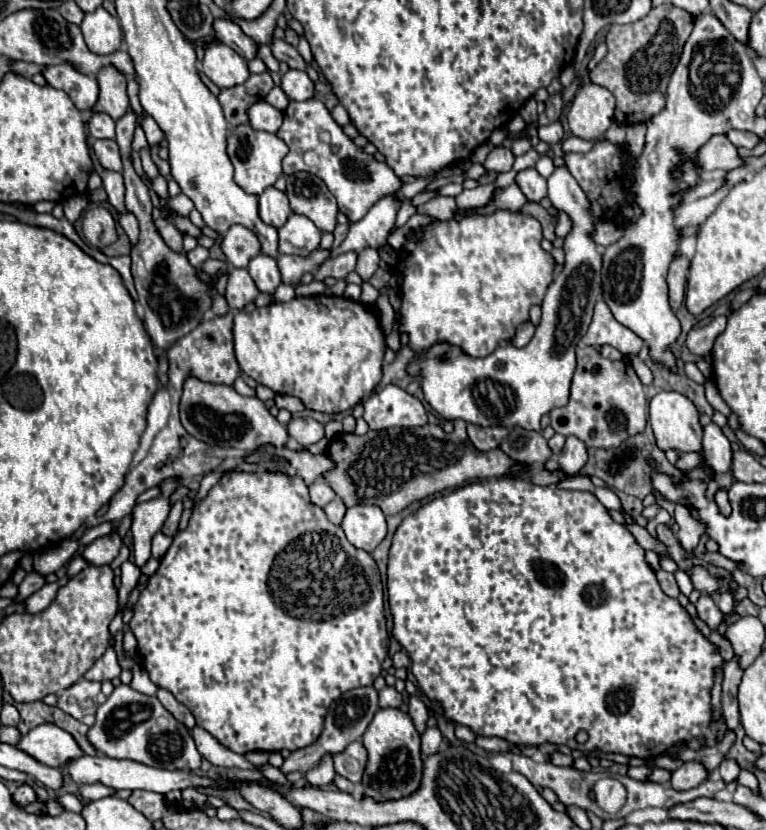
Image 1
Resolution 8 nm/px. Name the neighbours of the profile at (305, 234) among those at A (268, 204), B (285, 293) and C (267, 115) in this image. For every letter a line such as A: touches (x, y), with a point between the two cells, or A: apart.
A: touches (286, 220)
B: apart
C: apart

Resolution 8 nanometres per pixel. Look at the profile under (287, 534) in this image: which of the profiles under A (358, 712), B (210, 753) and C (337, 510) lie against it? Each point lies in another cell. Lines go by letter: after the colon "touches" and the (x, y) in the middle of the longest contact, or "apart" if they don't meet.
A: touches (326, 715)
B: touches (220, 742)
C: touches (328, 518)

